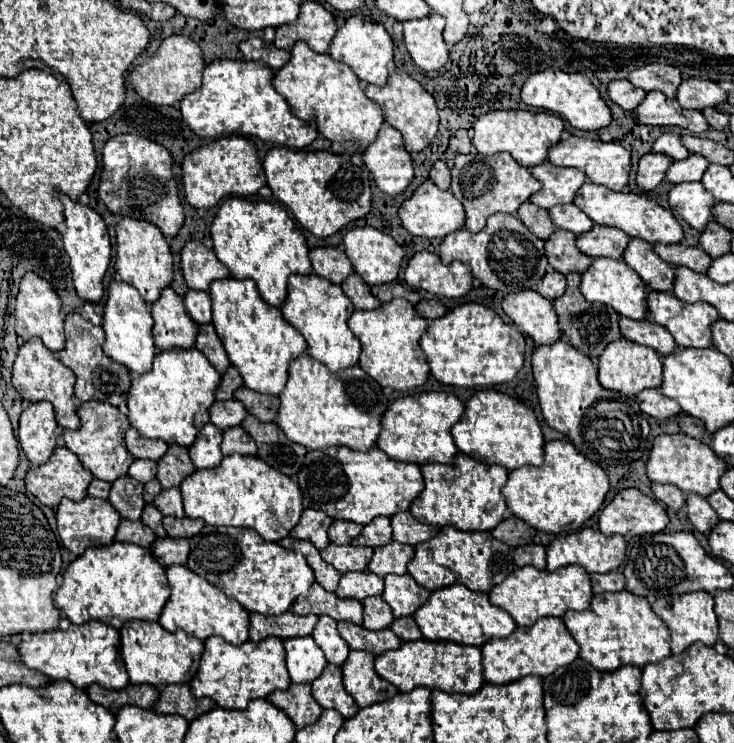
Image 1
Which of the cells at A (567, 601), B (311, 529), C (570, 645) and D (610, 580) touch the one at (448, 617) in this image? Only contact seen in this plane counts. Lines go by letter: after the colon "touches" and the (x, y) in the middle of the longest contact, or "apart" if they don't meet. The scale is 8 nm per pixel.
A: touches (502, 609)
B: apart
C: touches (499, 637)
D: apart

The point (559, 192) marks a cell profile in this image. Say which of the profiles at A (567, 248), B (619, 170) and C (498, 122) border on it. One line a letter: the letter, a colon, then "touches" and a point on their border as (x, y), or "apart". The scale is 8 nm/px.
A: apart
B: touches (569, 166)
C: touches (537, 164)

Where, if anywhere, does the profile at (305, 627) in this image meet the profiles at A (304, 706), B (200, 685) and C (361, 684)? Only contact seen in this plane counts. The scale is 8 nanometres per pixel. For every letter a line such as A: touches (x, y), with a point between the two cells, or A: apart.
A: apart
B: touches (265, 637)
C: apart

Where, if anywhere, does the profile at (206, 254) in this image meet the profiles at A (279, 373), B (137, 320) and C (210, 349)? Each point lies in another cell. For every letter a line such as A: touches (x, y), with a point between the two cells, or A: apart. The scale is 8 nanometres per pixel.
A: touches (217, 279)
B: apart
C: apart

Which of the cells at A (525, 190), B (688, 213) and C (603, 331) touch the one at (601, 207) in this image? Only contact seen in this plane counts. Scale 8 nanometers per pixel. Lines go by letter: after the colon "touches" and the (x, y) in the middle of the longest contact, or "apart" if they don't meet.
A: apart
B: touches (673, 212)
C: apart

